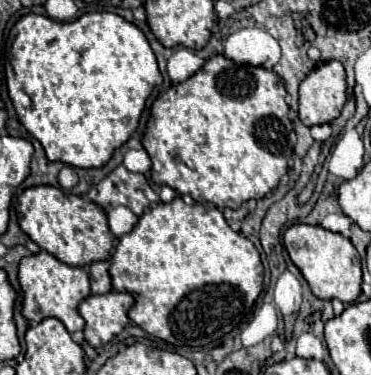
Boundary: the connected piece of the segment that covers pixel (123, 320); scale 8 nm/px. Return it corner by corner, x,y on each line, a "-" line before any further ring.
108,292
108,294
92,294
80,306
80,316
86,320
84,338
90,346
98,348
108,344
116,334
128,326
128,310
132,308
132,294

